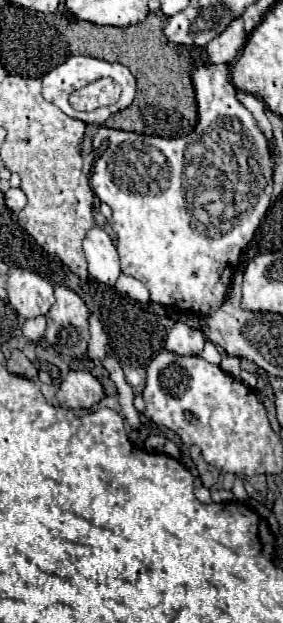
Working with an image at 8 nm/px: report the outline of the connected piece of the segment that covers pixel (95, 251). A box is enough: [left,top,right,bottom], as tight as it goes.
[83,227,121,287]

